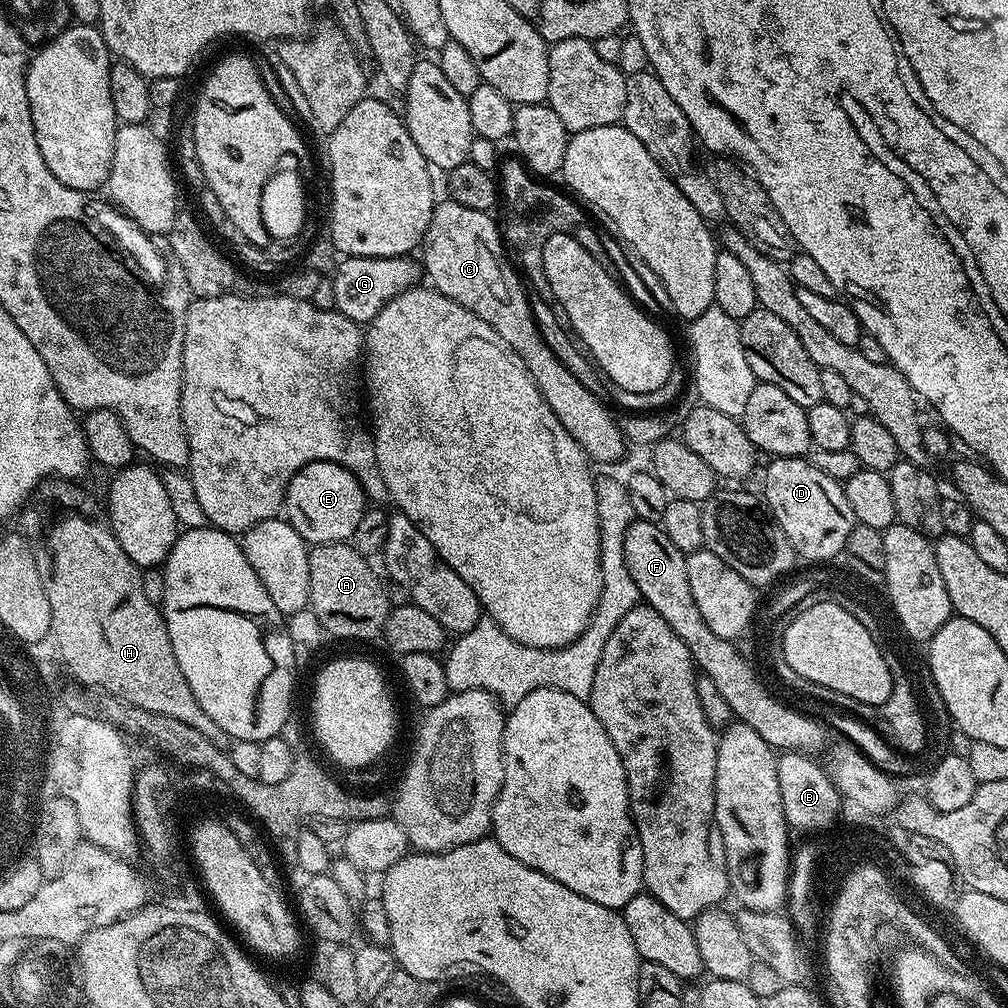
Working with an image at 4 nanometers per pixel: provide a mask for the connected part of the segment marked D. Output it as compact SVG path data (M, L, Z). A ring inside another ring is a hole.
M781 456L767 461L768 469L764 472L764 492L762 499L774 514L778 526L790 538L797 557L808 560L832 560L839 557L846 546L844 534L847 534L855 524L854 510L850 510L850 502L846 502L846 494L841 481L835 480L829 474L816 468L807 459L799 456Z

